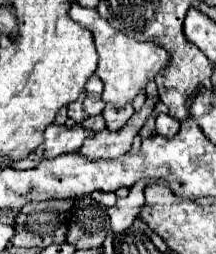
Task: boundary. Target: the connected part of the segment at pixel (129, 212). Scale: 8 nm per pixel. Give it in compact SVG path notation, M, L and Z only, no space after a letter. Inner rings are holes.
M140 179L138 183L134 183L134 185L130 187L130 193L128 193L126 197L118 199L116 205L108 209L114 235L124 233L124 231L132 225L132 221L138 217L138 211L140 211L142 203L144 203L144 187L146 187L148 183L152 183L152 181L150 181L150 179L148 179L148 181L146 181L146 179Z

